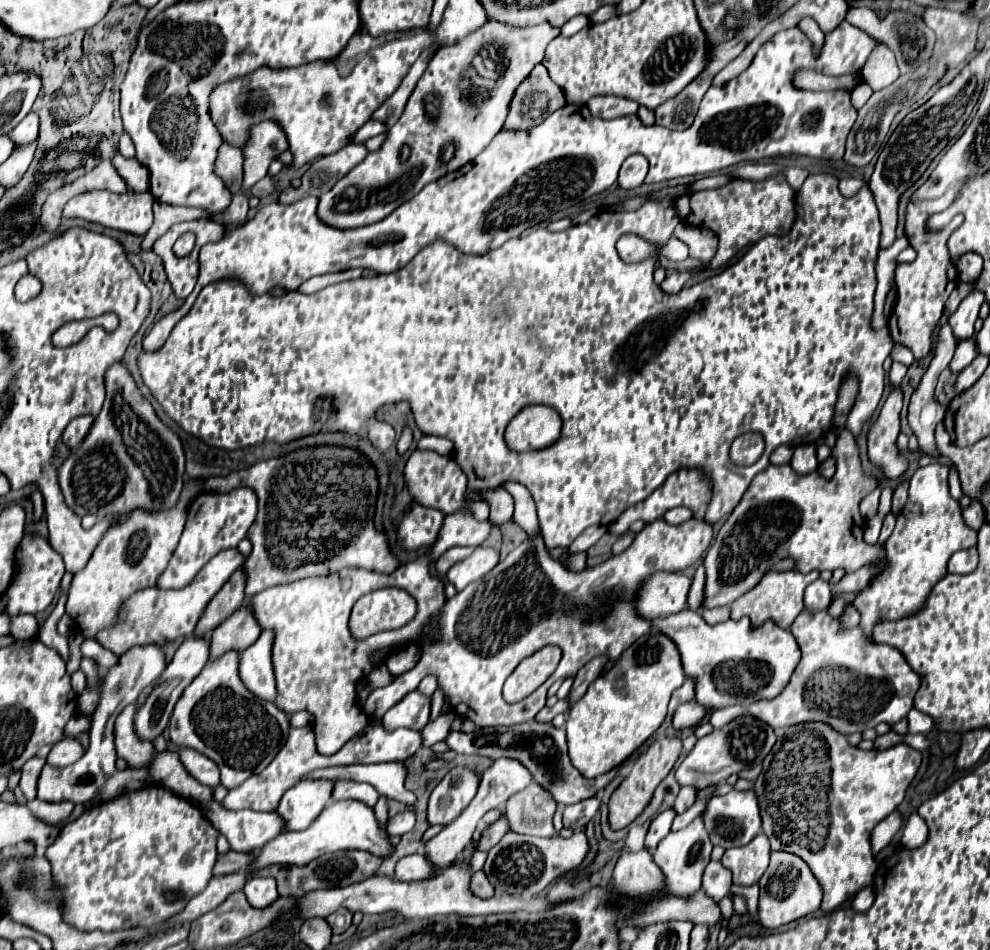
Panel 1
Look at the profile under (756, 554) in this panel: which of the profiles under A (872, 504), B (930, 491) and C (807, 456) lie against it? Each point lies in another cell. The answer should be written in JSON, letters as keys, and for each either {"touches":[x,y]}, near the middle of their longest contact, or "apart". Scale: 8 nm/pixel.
{"A":{"touches":[863,498]},"B":{"touches":[887,564]},"C":{"touches":[799,472]}}

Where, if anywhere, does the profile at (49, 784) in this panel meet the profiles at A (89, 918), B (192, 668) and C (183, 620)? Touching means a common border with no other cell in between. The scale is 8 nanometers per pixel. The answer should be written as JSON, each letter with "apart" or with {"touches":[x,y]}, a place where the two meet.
{"A":{"touches":[119,796]},"B":{"touches":[161,674]},"C":{"touches":[141,645]}}

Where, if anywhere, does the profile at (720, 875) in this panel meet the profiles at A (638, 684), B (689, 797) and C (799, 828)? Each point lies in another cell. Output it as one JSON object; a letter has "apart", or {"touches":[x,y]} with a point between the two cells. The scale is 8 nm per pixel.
{"A":"apart","B":"apart","C":"apart"}

